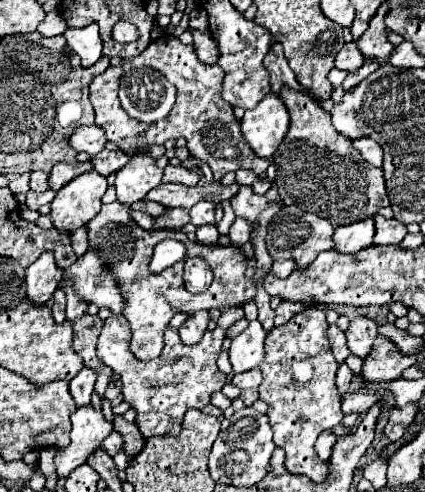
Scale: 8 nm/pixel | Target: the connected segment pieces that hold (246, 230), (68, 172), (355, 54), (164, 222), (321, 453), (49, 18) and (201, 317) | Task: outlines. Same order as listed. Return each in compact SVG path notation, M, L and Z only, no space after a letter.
M236 218L234 224L230 226L230 240L232 240L232 246L240 248L244 242L250 240L250 224L246 224L246 220L242 218Z
M90 160L88 162L72 162L72 164L60 162L60 164L56 164L52 168L52 172L48 176L48 184L50 184L52 190L58 192L66 182L70 182L72 178L76 178L76 176L88 172L88 170L92 170L92 162Z
M346 42L336 54L336 68L346 72L356 72L364 64L364 56L358 52L354 42Z
M170 208L166 212L166 216L162 218L156 218L156 226L154 228L180 228L184 224L190 222L190 216L188 216L188 210L184 208Z
M326 430L326 432L322 432L320 436L318 436L318 440L316 440L316 454L318 454L318 458L320 460L328 460L330 458L330 452L332 452L332 446L334 446L334 442L336 442L336 436L332 434L332 430Z
M52 10L52 12L48 12L46 14L46 18L40 22L40 26L38 26L38 32L42 34L42 36L58 36L58 34L62 34L66 30L66 22L64 22L64 18L62 18L62 14L58 12L58 10Z
M200 310L200 312L192 314L192 316L178 328L182 342L184 342L184 344L196 344L196 342L204 336L204 332L206 332L206 328L208 328L208 322L210 322L210 314L208 314L206 310Z

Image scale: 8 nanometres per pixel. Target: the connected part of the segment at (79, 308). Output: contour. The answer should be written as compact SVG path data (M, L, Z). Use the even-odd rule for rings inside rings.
M64 288L64 292L66 292L66 300L68 300L68 304L66 304L66 320L74 322L74 320L78 320L80 316L86 314L88 304L80 296L74 296L72 288Z

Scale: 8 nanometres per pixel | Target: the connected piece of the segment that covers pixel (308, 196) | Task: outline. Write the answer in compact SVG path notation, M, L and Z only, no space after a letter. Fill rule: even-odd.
M282 86L280 98L290 112L290 128L274 154L278 168L276 186L284 204L296 204L304 212L314 212L334 226L374 216L382 206L388 206L384 172L368 164L352 146L352 140L342 136L330 122L330 114L320 108L320 102L306 90Z

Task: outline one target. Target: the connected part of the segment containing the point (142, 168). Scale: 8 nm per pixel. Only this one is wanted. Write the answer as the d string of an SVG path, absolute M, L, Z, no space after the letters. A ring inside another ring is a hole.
M130 156L130 162L116 172L116 196L122 204L134 204L144 200L144 196L162 182L162 168L156 166L152 156Z

